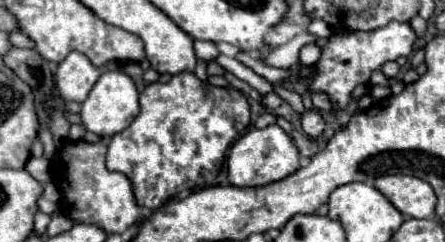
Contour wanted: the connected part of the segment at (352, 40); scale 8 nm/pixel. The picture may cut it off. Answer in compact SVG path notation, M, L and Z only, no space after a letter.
M390 21L386 27L374 29L374 31L354 31L346 35L332 35L330 43L322 49L322 57L316 63L318 73L312 77L310 91L324 91L330 95L330 99L336 103L334 109L346 109L352 101L350 93L358 83L368 83L370 73L374 69L380 69L384 61L396 61L400 55L410 55L414 51L416 33L410 27L410 23Z

